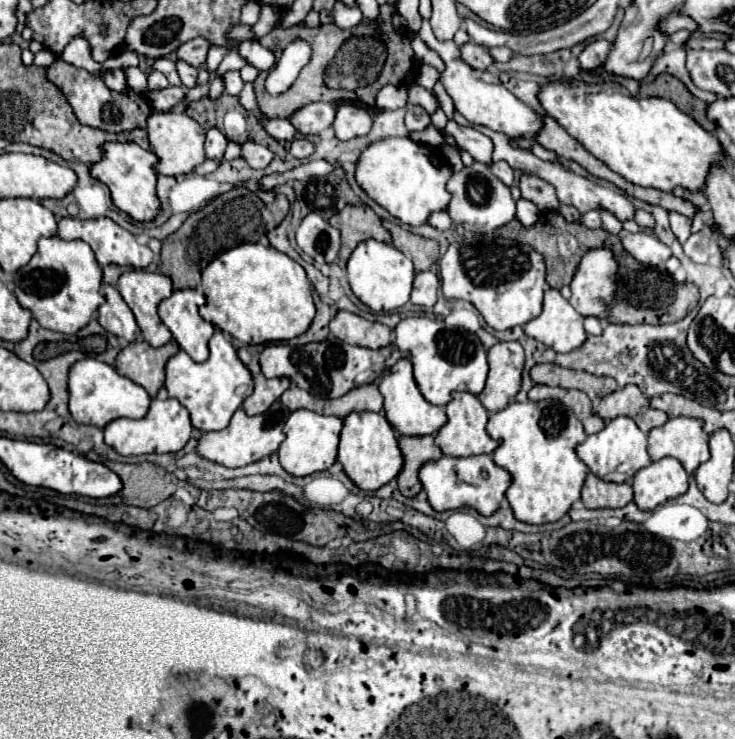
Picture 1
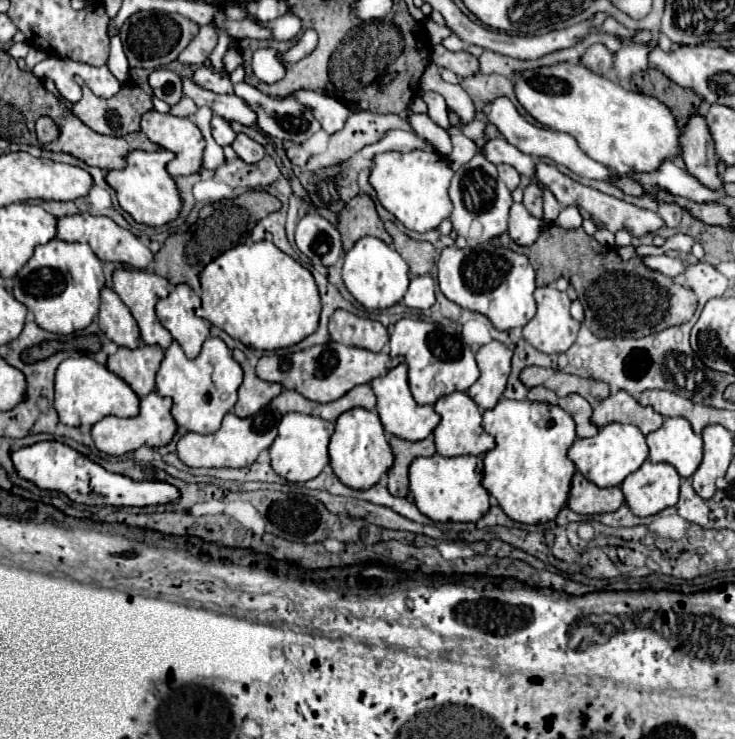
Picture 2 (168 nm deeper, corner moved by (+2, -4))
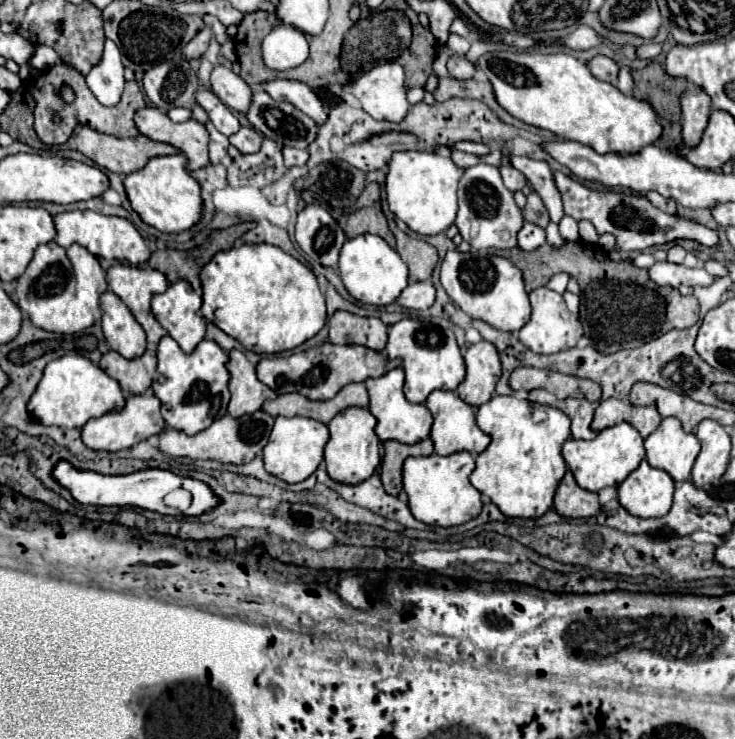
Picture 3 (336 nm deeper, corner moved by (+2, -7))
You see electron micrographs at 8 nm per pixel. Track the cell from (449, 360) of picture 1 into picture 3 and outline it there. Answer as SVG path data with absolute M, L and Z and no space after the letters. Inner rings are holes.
M399 320L389 326L388 342L385 346L390 360L401 358L405 370L405 398L409 402L421 404L433 390L455 390L465 378L465 362L461 350L457 346L455 334L451 330L443 330L431 322L423 320Z

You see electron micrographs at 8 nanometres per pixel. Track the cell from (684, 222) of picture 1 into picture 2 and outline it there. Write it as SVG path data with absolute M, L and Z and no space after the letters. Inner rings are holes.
M659 203L659 211L657 215L665 221L667 227L675 229L679 223L681 223L681 217L683 217L683 209L675 203Z

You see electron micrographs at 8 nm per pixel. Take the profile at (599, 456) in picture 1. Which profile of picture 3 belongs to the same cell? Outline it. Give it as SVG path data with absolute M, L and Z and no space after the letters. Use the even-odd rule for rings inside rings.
M627 422L609 426L597 432L593 440L573 440L569 438L561 448L567 468L573 472L577 484L589 492L599 492L605 486L619 486L645 458L641 434Z

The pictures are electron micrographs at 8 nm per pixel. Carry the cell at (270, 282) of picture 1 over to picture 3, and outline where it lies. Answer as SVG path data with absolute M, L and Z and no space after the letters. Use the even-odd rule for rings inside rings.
M243 244L239 248L215 254L211 262L201 270L201 284L203 284L201 306L203 318L213 322L231 338L239 340L247 350L253 350L257 354L275 354L291 350L303 344L305 340L313 338L325 326L327 320L325 298L319 290L313 272L297 258L285 254L281 248L271 244Z

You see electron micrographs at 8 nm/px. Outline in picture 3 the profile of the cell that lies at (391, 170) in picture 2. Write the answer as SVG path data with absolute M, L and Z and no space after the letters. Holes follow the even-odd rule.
M395 152L387 174L387 202L389 210L403 220L413 232L435 236L445 232L457 218L457 184L463 168L455 166L451 158L435 152Z

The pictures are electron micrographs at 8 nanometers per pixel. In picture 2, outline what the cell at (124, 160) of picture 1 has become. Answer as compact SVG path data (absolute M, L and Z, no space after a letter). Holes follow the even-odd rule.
M157 149L153 153L147 151L131 151L127 153L125 169L115 169L105 175L105 181L115 189L121 209L125 209L137 223L149 227L161 227L173 221L181 209L181 199L175 189L173 177L165 171L165 165L175 155L165 149Z

